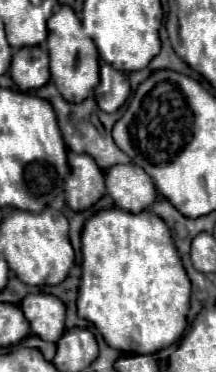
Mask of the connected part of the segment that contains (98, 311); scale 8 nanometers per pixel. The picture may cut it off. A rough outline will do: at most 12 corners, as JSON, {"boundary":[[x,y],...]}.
{"boundary":[[153,211],[81,233],[79,317],[151,355],[185,331],[191,281]]}

